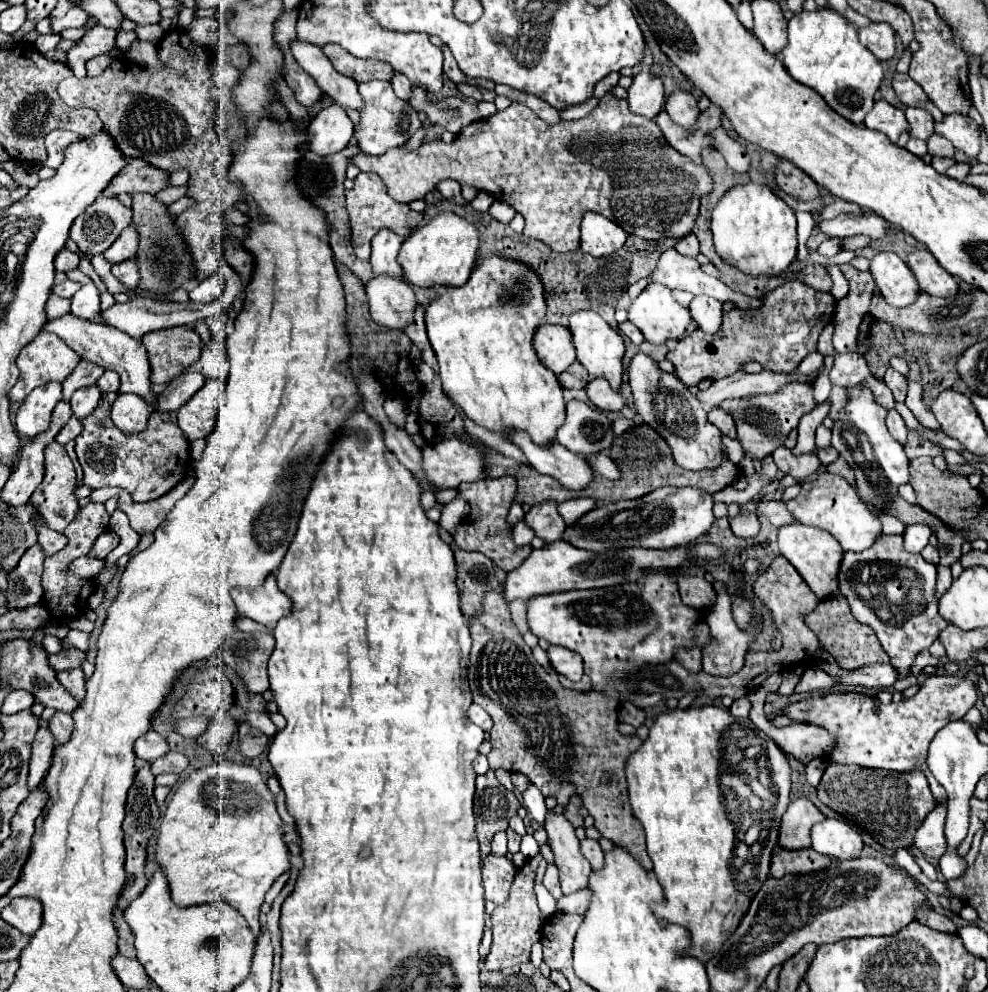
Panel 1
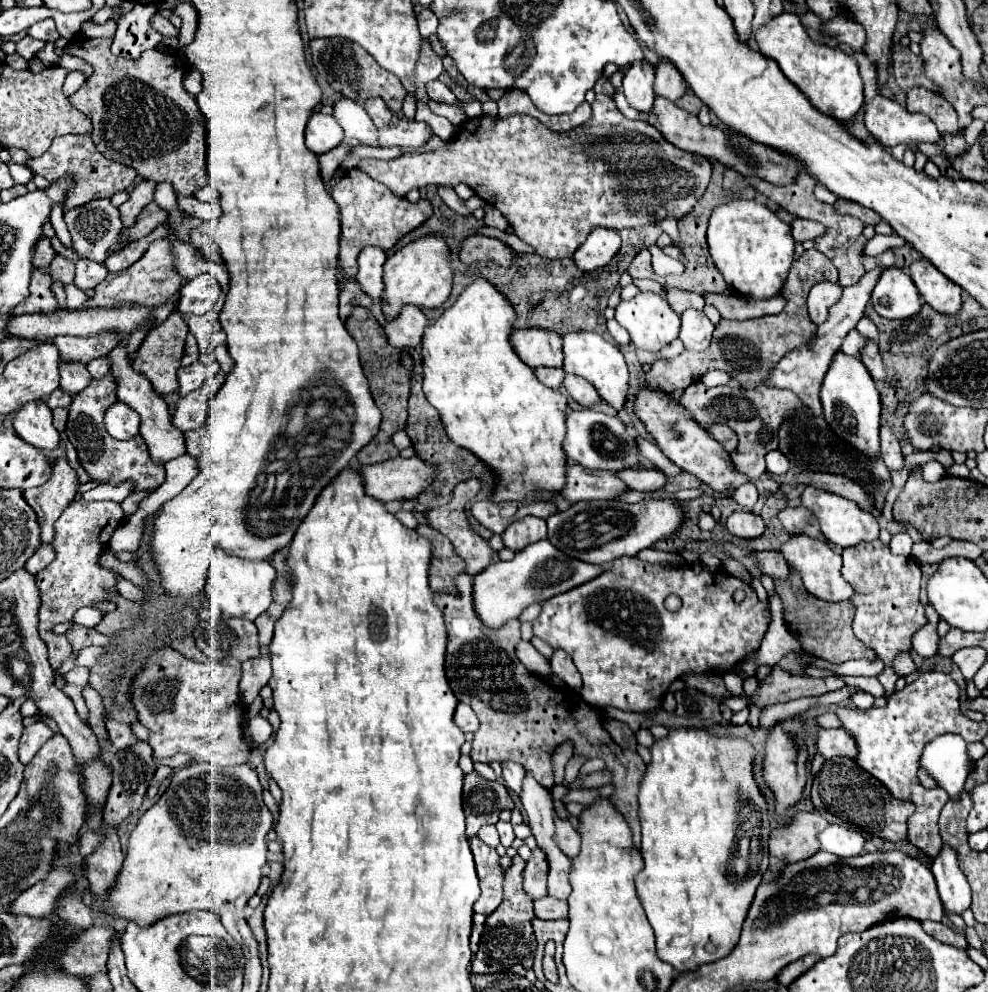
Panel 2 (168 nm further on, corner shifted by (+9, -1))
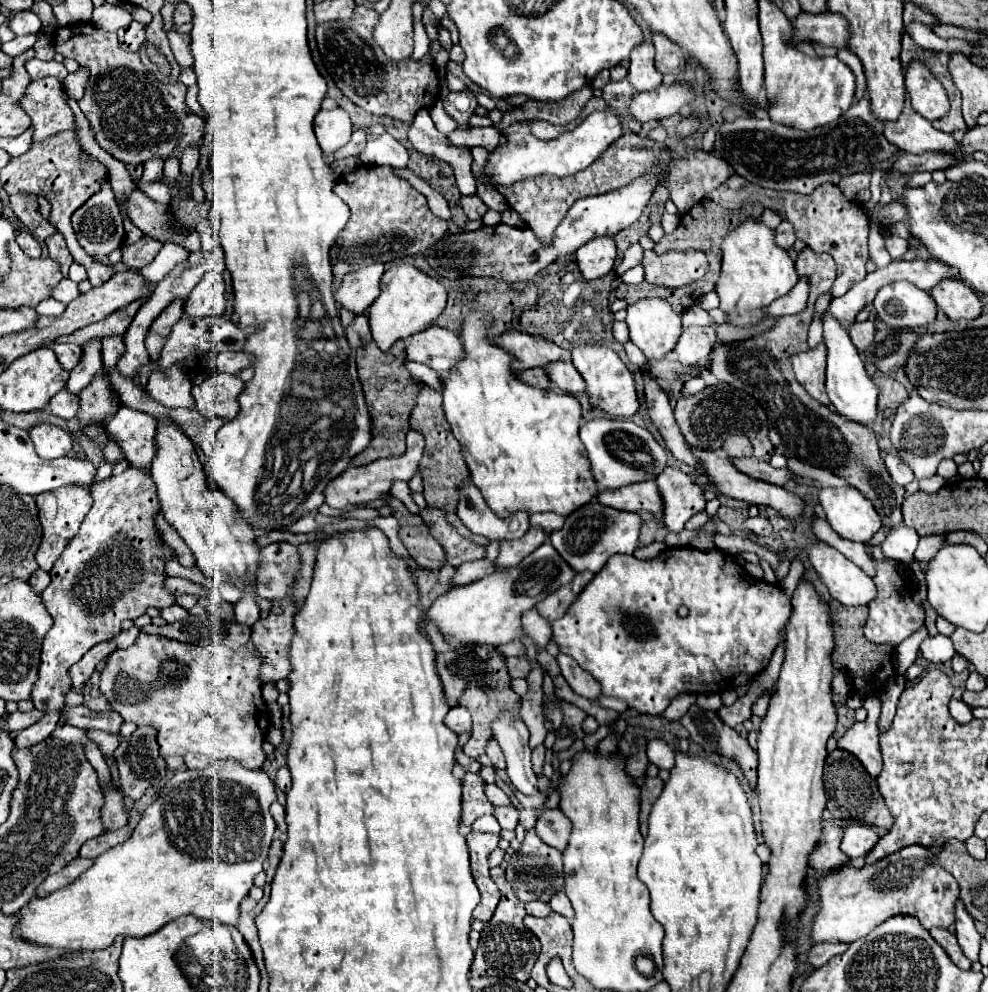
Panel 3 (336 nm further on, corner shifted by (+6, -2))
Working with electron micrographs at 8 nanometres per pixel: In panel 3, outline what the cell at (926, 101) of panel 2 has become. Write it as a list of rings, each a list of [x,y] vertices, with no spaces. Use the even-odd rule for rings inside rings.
[[[912,60],[908,64],[906,88],[910,94],[912,108],[918,114],[922,114],[926,120],[932,122],[932,120],[938,120],[948,114],[950,102],[948,102],[946,90],[924,62]]]

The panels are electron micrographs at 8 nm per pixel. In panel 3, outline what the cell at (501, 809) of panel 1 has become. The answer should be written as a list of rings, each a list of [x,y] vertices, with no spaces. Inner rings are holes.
[[[468,772],[462,780],[462,826],[470,826],[482,814],[492,814],[492,804],[484,794],[484,780],[480,774]]]

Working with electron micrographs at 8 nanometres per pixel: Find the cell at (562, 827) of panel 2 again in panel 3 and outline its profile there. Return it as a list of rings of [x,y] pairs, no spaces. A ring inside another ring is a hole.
[[[546,810],[536,822],[536,832],[542,842],[546,842],[552,848],[558,848],[560,852],[568,844],[568,836],[572,830],[570,820],[560,810]]]

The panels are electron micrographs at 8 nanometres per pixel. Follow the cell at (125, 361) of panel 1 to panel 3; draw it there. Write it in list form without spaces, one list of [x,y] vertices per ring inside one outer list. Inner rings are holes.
[[[168,420],[158,422],[156,444],[158,444],[158,452],[152,460],[150,472],[158,488],[160,514],[186,542],[186,546],[196,556],[198,568],[208,578],[216,578],[216,574],[222,570],[232,578],[232,584],[244,592],[244,598],[234,604],[236,622],[252,626],[260,618],[260,608],[254,602],[250,588],[244,586],[242,580],[234,580],[234,578],[244,578],[248,570],[258,572],[260,548],[254,544],[252,526],[238,520],[238,510],[234,500],[224,496],[224,492],[210,490],[206,486],[206,472],[196,456],[196,450],[178,426],[174,426]]]

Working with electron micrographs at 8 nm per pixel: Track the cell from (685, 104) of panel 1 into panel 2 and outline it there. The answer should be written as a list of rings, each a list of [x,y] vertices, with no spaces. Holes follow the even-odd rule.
[[[665,59],[659,61],[655,71],[657,71],[657,75],[655,75],[655,95],[657,97],[665,97],[671,103],[681,99],[685,89],[687,89],[687,85],[683,83],[681,73]]]

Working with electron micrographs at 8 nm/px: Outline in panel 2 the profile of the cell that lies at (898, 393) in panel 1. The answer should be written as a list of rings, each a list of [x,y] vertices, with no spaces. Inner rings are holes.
[[[869,341],[865,345],[865,349],[861,351],[861,361],[863,365],[867,367],[867,371],[871,373],[871,377],[877,381],[877,383],[883,383],[887,379],[887,373],[885,373],[885,365],[881,361],[881,355],[879,355],[879,349],[877,349],[877,343],[875,341]]]

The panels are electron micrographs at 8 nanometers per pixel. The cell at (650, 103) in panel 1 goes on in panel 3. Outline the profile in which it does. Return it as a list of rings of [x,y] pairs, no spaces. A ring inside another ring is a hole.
[[[642,42],[630,54],[628,80],[632,82],[636,92],[646,92],[656,88],[662,82],[662,74],[654,68],[654,48],[652,44]]]

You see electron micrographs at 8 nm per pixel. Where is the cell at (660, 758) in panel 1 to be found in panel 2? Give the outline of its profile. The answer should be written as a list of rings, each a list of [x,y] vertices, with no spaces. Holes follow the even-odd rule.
[[[679,727],[679,729],[671,729],[667,737],[663,737],[663,739],[655,739],[655,743],[649,747],[649,751],[651,751],[651,763],[647,765],[645,775],[641,777],[641,783],[639,783],[639,795],[637,795],[637,799],[639,799],[639,821],[641,821],[641,833],[643,833],[643,839],[641,839],[641,855],[643,855],[643,861],[645,861],[645,869],[635,877],[635,889],[637,889],[637,895],[639,895],[639,901],[641,901],[643,909],[645,909],[645,913],[647,913],[647,919],[649,919],[653,931],[655,931],[655,939],[657,939],[657,955],[659,955],[659,959],[665,961],[665,963],[669,963],[669,965],[673,965],[677,971],[689,971],[689,969],[697,969],[697,965],[701,965],[701,963],[711,963],[711,961],[717,961],[717,959],[729,955],[729,951],[737,945],[737,939],[739,939],[739,933],[741,933],[741,923],[745,921],[745,911],[749,909],[749,903],[753,901],[755,889],[757,889],[757,885],[759,885],[761,879],[763,879],[763,875],[757,875],[757,871],[747,871],[745,875],[737,875],[737,881],[733,881],[731,875],[729,875],[729,879],[725,879],[725,863],[709,863],[709,859],[731,859],[731,853],[735,851],[735,843],[733,843],[733,811],[737,811],[737,795],[733,795],[733,791],[737,791],[737,787],[745,787],[745,791],[749,791],[749,799],[753,799],[753,803],[757,803],[757,807],[761,807],[761,811],[765,811],[765,807],[767,807],[767,799],[765,799],[763,793],[759,791],[757,781],[755,781],[755,777],[753,777],[753,763],[755,763],[755,753],[757,753],[757,751],[755,751],[753,743],[747,741],[747,739],[743,739],[743,737],[719,737],[719,735],[715,735],[715,733],[709,733],[705,727]]]

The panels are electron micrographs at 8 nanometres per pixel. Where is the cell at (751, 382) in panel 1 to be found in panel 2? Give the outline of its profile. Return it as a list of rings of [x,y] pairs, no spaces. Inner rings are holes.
[[[877,265],[873,271],[867,271],[867,275],[863,275],[863,279],[847,289],[843,289],[843,297],[839,299],[839,303],[835,303],[831,309],[829,309],[829,319],[817,327],[817,333],[813,337],[813,343],[807,343],[805,347],[797,347],[793,351],[789,351],[781,361],[779,361],[779,367],[775,367],[765,385],[771,385],[771,387],[781,387],[781,389],[789,389],[793,391],[807,407],[812,411],[815,417],[821,416],[823,411],[821,401],[819,401],[819,391],[821,391],[821,383],[831,367],[831,361],[835,357],[835,353],[839,351],[841,343],[843,343],[843,337],[855,329],[857,321],[863,317],[863,311],[865,311],[865,305],[871,297],[871,291],[879,279],[883,271],[883,265]]]

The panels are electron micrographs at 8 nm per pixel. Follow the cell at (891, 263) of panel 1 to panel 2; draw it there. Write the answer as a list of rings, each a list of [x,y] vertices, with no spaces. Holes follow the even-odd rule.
[[[887,267],[871,293],[871,305],[885,319],[903,319],[921,309],[921,297],[903,269]]]

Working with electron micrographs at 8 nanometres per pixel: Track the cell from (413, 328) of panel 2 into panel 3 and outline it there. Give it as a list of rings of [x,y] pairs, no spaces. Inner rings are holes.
[[[430,326],[428,330],[410,336],[406,340],[406,348],[408,360],[426,364],[444,378],[460,360],[464,360],[462,340],[454,332],[438,326]]]

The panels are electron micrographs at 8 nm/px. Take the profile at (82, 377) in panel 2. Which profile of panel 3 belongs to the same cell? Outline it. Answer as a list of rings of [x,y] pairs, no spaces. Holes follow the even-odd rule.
[[[52,342],[52,344],[48,344],[48,348],[56,354],[58,362],[60,362],[62,368],[68,370],[68,372],[76,366],[76,362],[78,362],[80,356],[82,356],[82,348],[76,346],[76,344],[56,344],[56,342]]]

